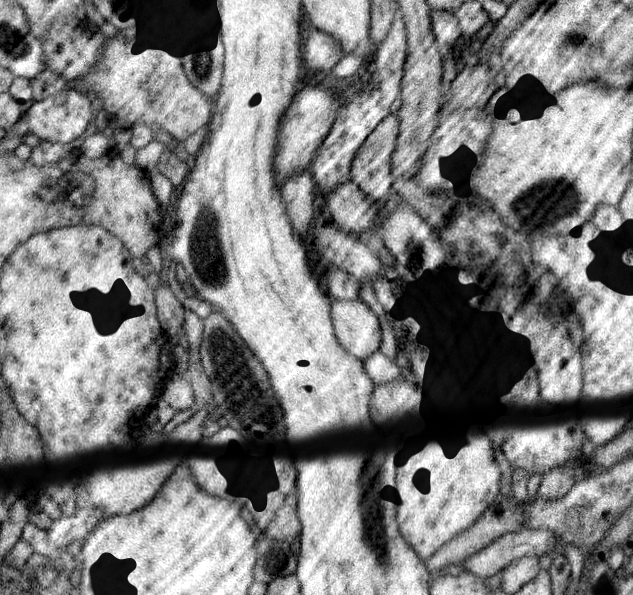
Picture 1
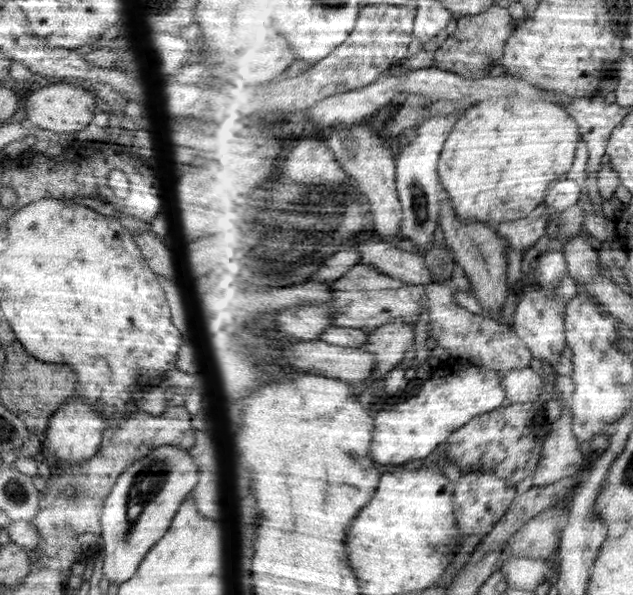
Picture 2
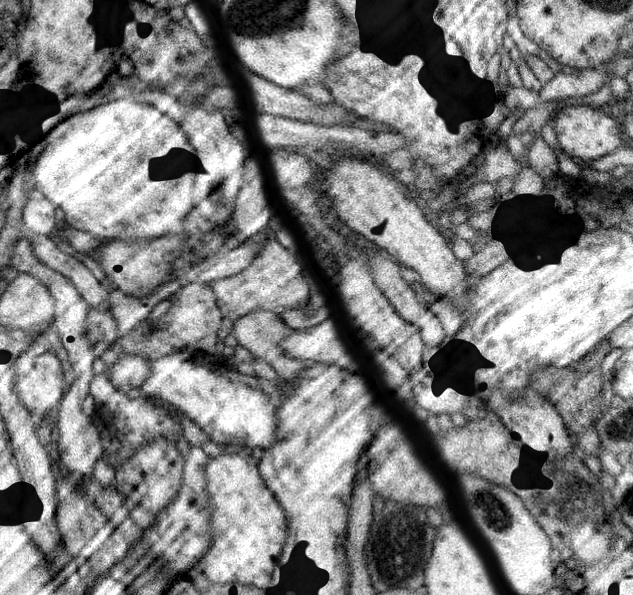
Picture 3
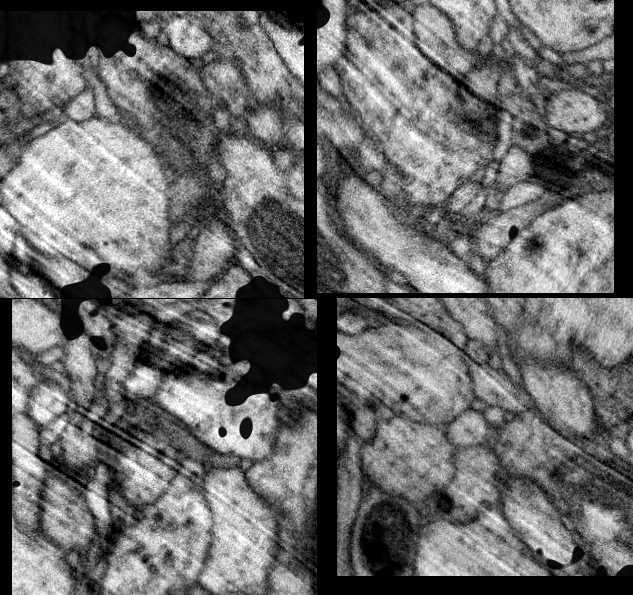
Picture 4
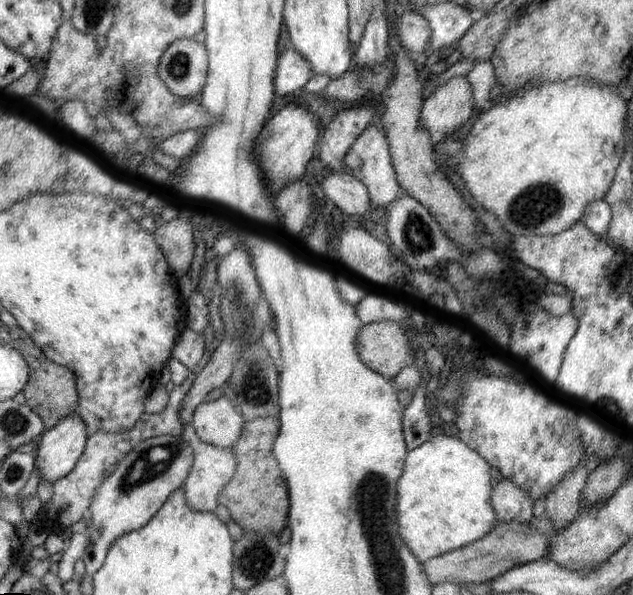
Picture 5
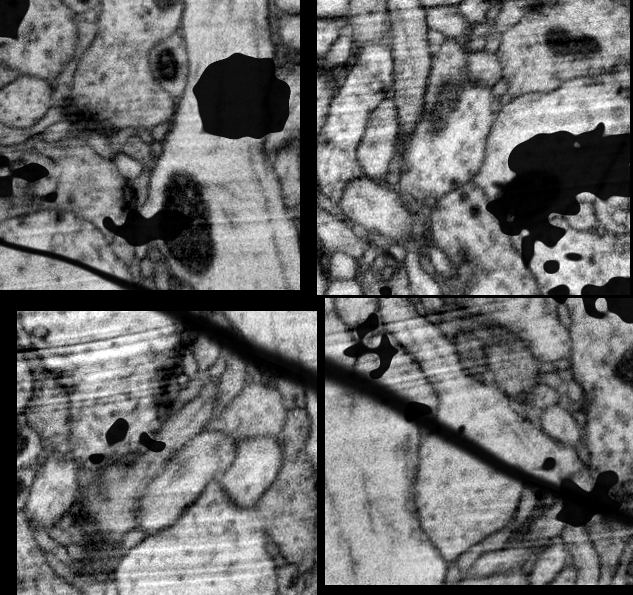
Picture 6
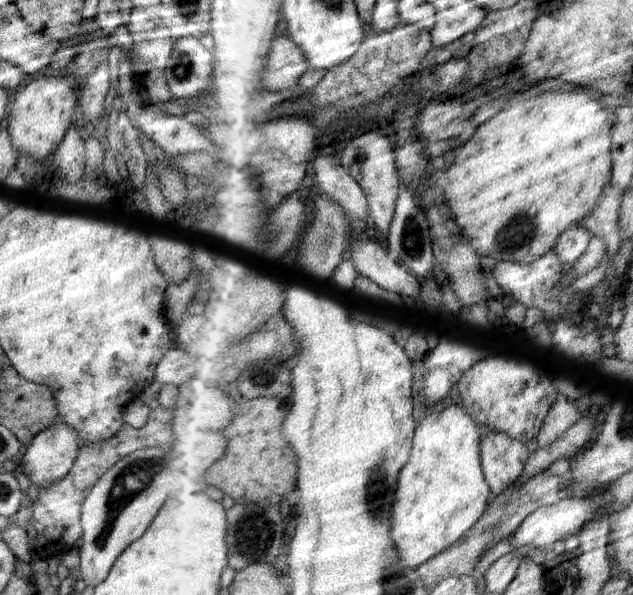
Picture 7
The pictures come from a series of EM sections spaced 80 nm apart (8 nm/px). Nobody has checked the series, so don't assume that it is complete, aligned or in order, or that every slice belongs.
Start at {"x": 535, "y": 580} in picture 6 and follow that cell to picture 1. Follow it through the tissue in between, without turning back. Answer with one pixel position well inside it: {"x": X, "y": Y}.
{"x": 518, "y": 573}

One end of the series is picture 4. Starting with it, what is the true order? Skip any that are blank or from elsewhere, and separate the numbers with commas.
4, 3, 2, 7, 5, 1, 6

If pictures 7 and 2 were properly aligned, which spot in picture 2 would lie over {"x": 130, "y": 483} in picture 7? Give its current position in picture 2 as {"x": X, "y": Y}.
{"x": 154, "y": 477}

